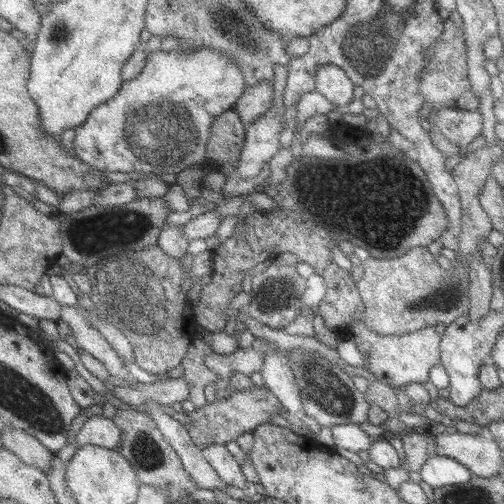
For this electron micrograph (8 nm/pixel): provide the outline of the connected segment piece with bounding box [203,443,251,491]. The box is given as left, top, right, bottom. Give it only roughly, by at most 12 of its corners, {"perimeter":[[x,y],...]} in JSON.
{"perimeter":[[225,445],[205,446],[203,455],[228,485],[251,488]]}

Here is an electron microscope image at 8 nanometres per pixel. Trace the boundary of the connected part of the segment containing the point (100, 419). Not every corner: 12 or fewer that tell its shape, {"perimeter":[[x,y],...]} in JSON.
{"perimeter":[[103,415],[90,416],[75,437],[76,447],[118,446],[121,428]]}

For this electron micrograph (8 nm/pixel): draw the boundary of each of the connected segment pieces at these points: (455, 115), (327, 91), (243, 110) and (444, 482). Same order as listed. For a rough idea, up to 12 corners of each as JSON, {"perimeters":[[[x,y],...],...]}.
{"perimeters":[[[441,107],[427,120],[452,151],[481,134],[479,110]],[[334,64],[318,67],[315,90],[335,107],[353,100],[355,84]],[[273,82],[246,87],[233,104],[245,128],[269,112]],[[429,455],[419,473],[428,491],[473,475],[452,458]]]}

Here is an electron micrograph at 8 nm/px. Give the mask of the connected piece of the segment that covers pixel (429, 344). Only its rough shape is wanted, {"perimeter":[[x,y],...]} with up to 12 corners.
{"perimeter":[[361,320],[330,328],[352,339],[378,382],[425,384],[445,327],[380,336]]}

